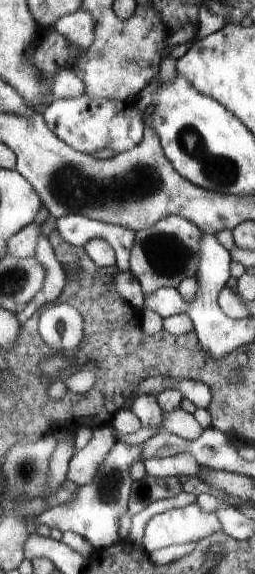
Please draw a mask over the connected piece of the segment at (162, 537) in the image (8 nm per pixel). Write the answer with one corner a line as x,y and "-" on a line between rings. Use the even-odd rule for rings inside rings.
197,503
155,515
144,531
141,550
153,555
171,545
198,542
221,532
217,513
205,513

